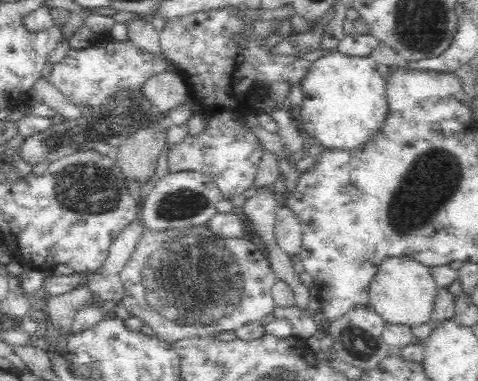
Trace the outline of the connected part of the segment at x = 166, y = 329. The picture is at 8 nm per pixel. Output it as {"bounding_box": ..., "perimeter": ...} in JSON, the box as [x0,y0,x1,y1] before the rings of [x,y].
{"bounding_box":[120,226,276,345],"perimeter":[[[208,226],[205,227],[190,227],[185,229],[167,229],[165,231],[149,231],[144,229],[135,251],[131,254],[127,265],[123,267],[120,271],[120,280],[125,286],[125,291],[122,299],[120,300],[121,304],[131,313],[133,316],[137,316],[147,323],[149,327],[155,331],[156,337],[163,342],[169,343],[171,345],[175,344],[177,341],[183,339],[192,339],[192,338],[207,338],[215,337],[220,334],[222,331],[231,331],[234,332],[241,328],[242,325],[247,325],[249,321],[259,321],[269,315],[275,309],[275,302],[272,298],[272,285],[275,285],[276,275],[272,270],[271,262],[265,257],[263,253],[264,249],[255,245],[253,241],[249,239],[227,239],[225,237],[219,237],[215,235]]]}

